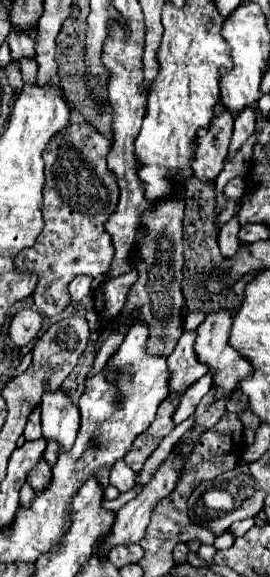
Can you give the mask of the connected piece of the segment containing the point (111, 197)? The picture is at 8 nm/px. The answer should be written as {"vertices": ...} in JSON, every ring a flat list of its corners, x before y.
{"vertices":[[68,96,66,104,70,104,70,126,66,126,66,132,58,132,58,136,50,140,46,154,42,154,46,176,42,190,44,228,34,248,20,252,16,260,20,268,34,270,40,276,32,298,36,308,46,316,56,316,70,304,68,284,78,274,104,276,110,270,114,246,104,232,104,222,114,212,120,194,116,176,106,166,106,154,112,142,86,122]]}

